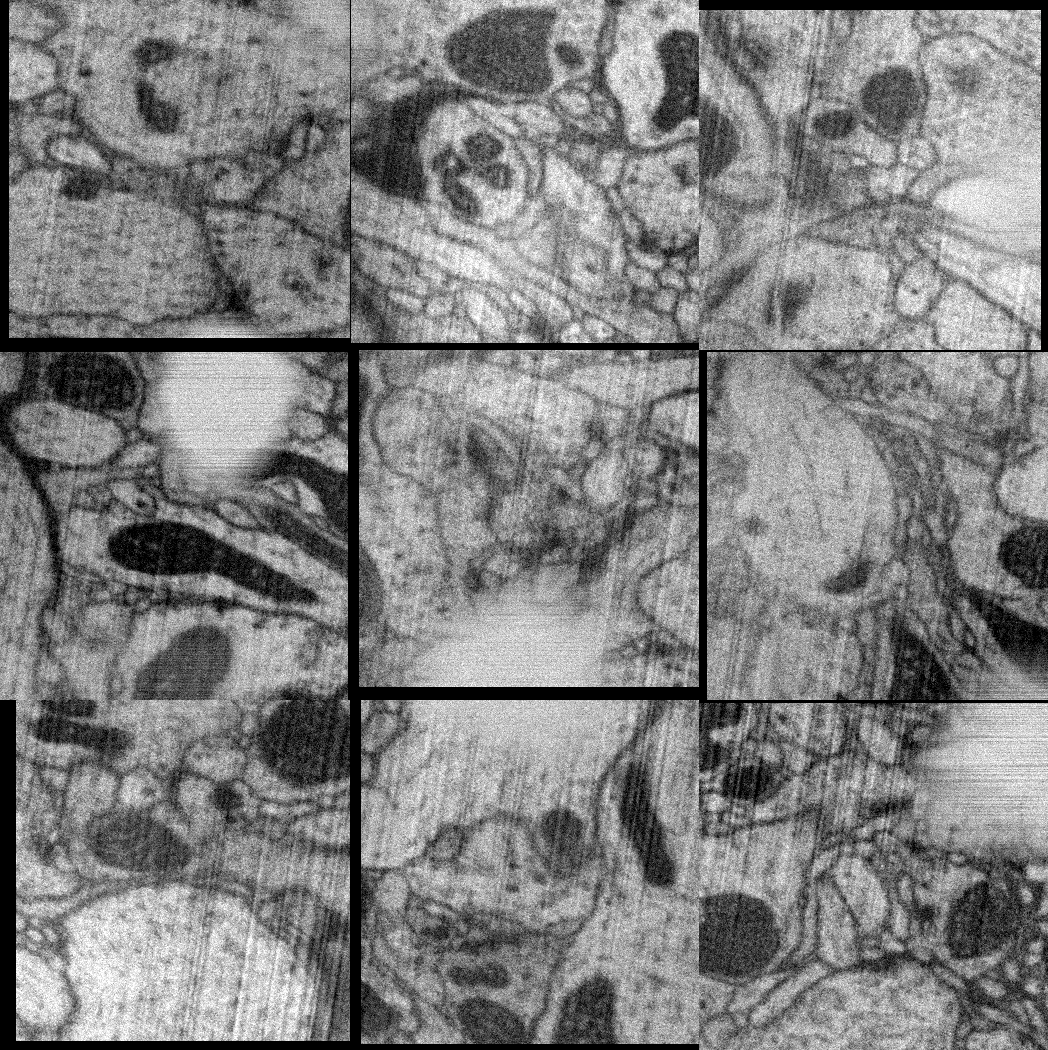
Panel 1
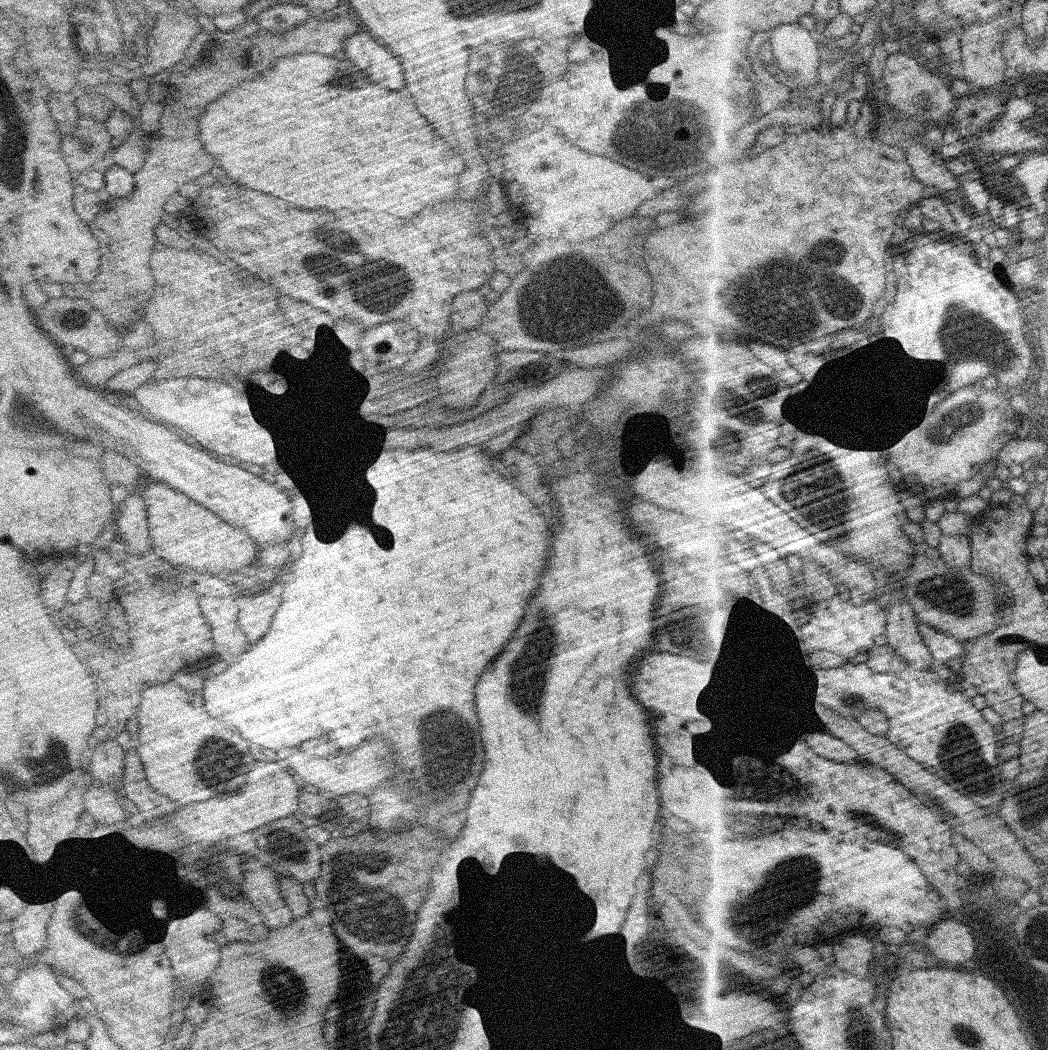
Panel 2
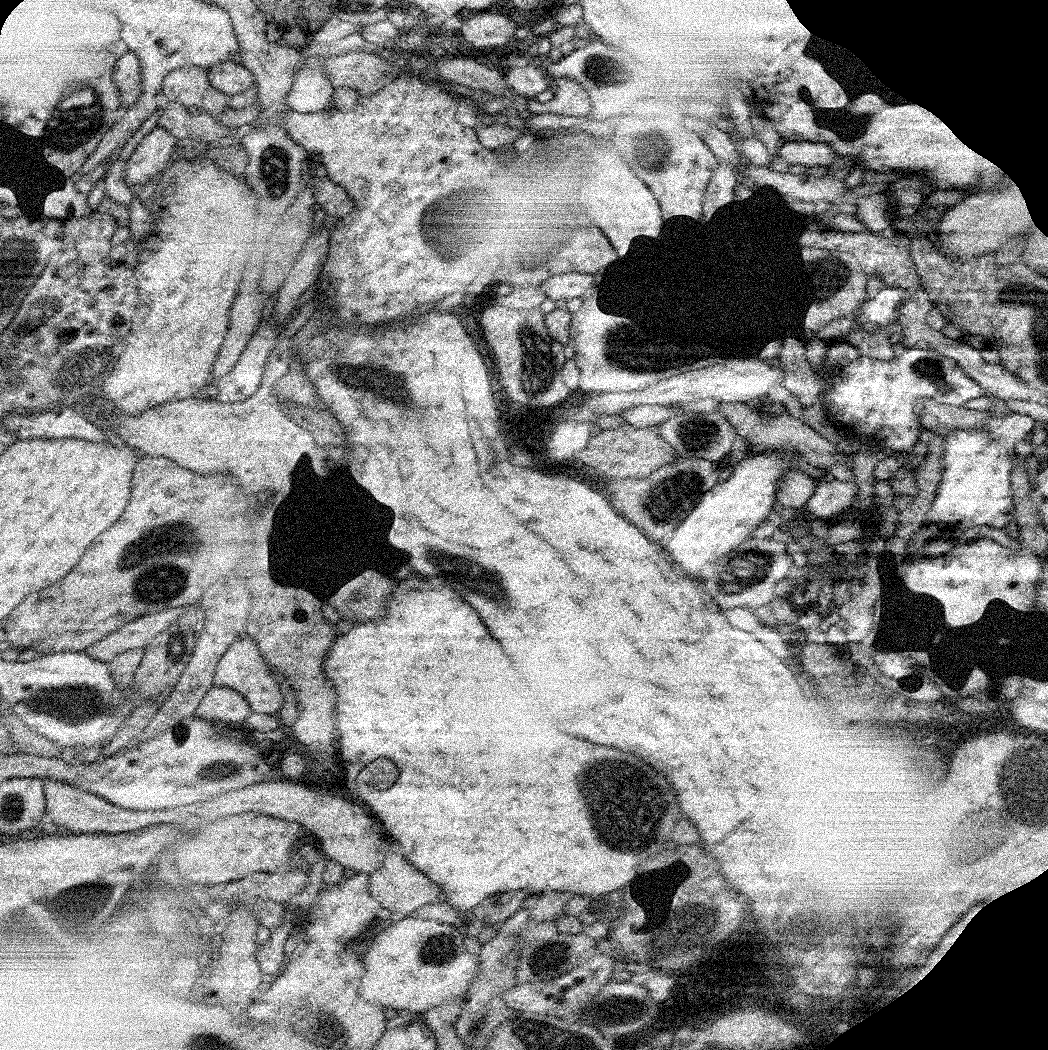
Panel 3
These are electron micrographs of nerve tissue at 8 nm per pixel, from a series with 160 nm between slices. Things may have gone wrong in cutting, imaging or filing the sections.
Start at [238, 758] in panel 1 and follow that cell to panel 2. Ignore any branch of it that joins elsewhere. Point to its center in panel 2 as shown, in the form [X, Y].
[468, 310]

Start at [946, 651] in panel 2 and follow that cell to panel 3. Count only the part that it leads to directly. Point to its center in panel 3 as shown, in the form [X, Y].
[881, 310]

